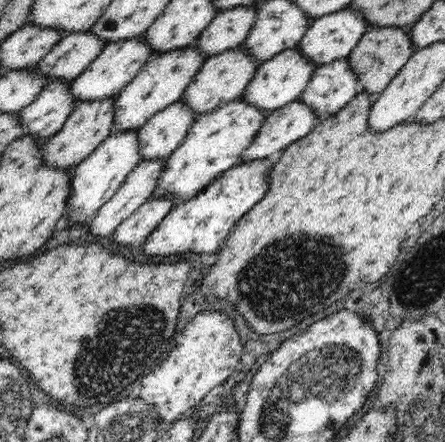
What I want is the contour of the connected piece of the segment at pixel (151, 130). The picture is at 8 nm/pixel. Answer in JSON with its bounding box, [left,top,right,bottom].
[140,99,198,160]

